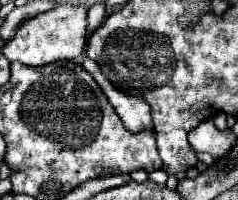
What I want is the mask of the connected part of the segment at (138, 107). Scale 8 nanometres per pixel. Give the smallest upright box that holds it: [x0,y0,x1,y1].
[84,58,152,132]

